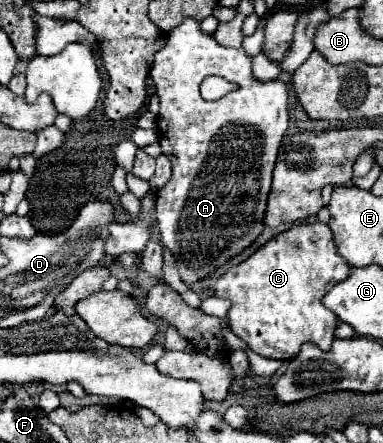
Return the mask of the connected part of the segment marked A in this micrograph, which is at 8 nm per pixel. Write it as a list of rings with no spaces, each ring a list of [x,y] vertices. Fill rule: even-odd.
[[[186,18],[166,38],[166,46],[156,54],[150,72],[160,98],[158,142],[162,144],[162,154],[172,164],[172,178],[156,194],[156,222],[164,246],[174,254],[180,280],[192,286],[244,252],[264,230],[272,170],[288,128],[288,86],[278,80],[254,80],[252,58],[242,48],[224,48],[212,36],[202,34],[194,18]],[[208,76],[220,76],[236,84],[236,88],[220,100],[208,102],[200,96],[200,84]]]

